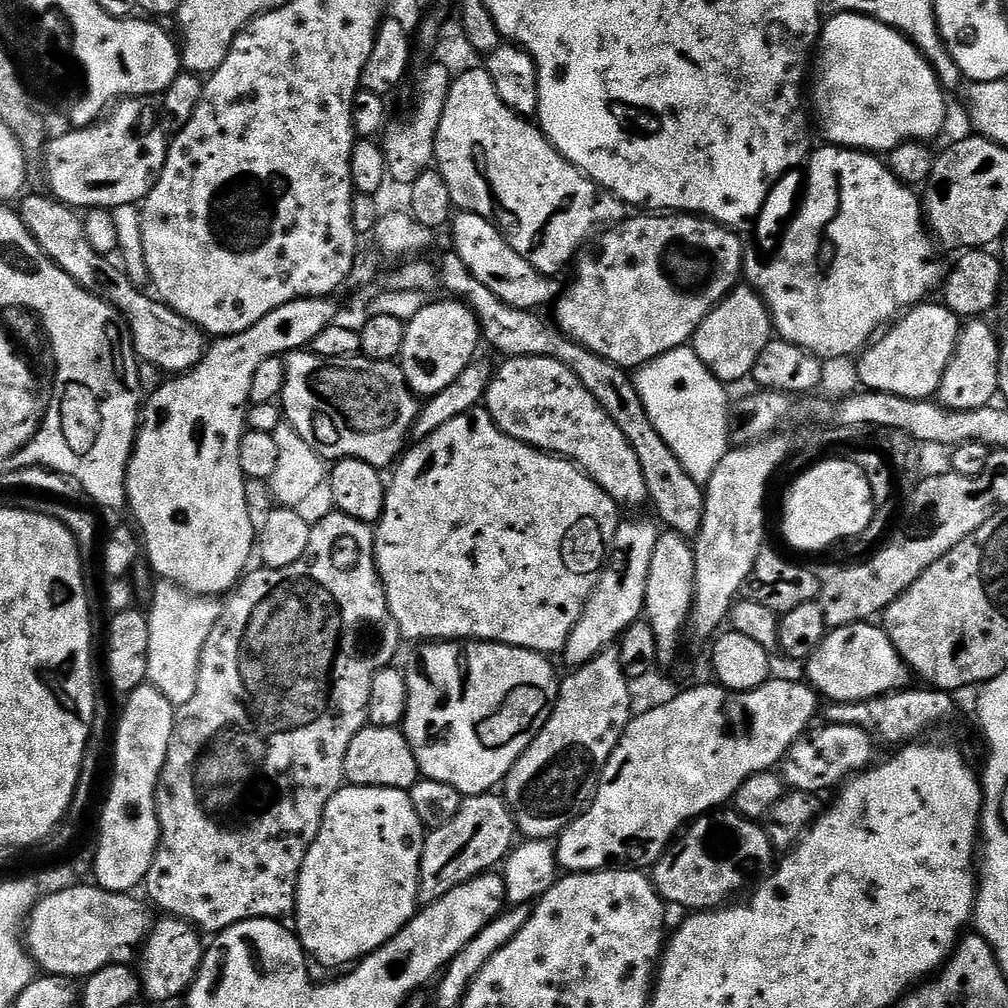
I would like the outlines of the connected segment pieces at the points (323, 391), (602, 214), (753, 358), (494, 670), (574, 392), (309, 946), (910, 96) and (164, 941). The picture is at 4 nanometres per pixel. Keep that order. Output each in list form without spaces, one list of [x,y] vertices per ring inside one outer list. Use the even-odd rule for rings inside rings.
[[[301,350],[287,353],[284,369],[286,378],[282,393],[283,419],[294,430],[298,430],[298,434],[302,434],[302,438],[306,438],[306,442],[310,442],[310,446],[314,446],[314,450],[325,461],[361,460],[381,470],[391,469],[399,461],[422,407],[416,393],[409,388],[399,363],[391,360],[378,362],[359,354],[326,358],[317,356],[311,350]],[[395,424],[396,432],[391,432]]]
[[[484,66],[461,72],[453,79],[442,110],[442,122],[438,126],[434,164],[446,186],[450,186],[450,198],[457,209],[489,220],[514,251],[545,274],[556,274],[568,259],[569,263],[601,226],[612,226],[625,219],[624,201],[601,190],[560,155],[535,123],[505,106]]]
[[[737,286],[713,308],[709,314],[696,328],[696,334],[690,341],[690,346],[702,358],[702,362],[712,371],[717,378],[725,382],[731,380],[748,380],[752,375],[754,366],[758,362],[758,354],[766,350],[768,341],[773,339],[774,325],[768,310],[768,305],[764,303],[760,293],[751,286]]]
[[[473,640],[471,642],[428,642],[416,656],[416,661],[409,668],[406,668],[408,678],[408,705],[404,715],[402,731],[408,740],[410,750],[414,758],[420,763],[421,777],[433,780],[434,782],[446,782],[446,786],[454,786],[461,797],[482,795],[491,793],[497,786],[503,785],[508,772],[518,762],[518,758],[534,742],[534,738],[546,726],[550,714],[556,705],[556,699],[560,693],[560,680],[552,669],[552,664],[547,655],[543,652],[532,652],[528,648],[515,648],[509,644],[494,644],[487,640]]]
[[[537,356],[508,358],[503,363],[500,369],[495,369],[488,384],[486,407],[492,415],[492,420],[504,433],[510,438],[529,444],[531,448],[539,448],[542,452],[571,460],[573,464],[583,468],[599,488],[606,490],[606,494],[610,494],[610,498],[615,500],[617,505],[629,504],[630,507],[636,508],[648,500],[646,478],[642,476],[638,454],[634,454],[630,442],[626,442],[626,434],[618,430],[610,414],[602,410],[594,394],[590,394],[590,390],[586,390],[586,386],[582,386],[582,382],[574,378],[574,374],[565,364]]]
[[[342,786],[330,798],[320,823],[318,834],[314,842],[308,847],[306,858],[302,862],[300,880],[296,883],[296,910],[294,913],[294,931],[303,946],[305,953],[313,961],[325,964],[328,968],[336,968],[339,964],[352,966],[364,959],[365,956],[376,952],[390,938],[394,938],[403,928],[411,922],[418,911],[420,863],[422,862],[423,846],[426,829],[423,822],[412,805],[411,795],[402,788],[357,788],[355,786]]]
[[[837,11],[836,16],[832,16],[823,21],[818,47],[814,52],[814,76],[816,72],[816,81],[810,84],[810,100],[816,103],[816,116],[820,119],[820,128],[824,131],[824,136],[829,145],[842,148],[851,148],[853,150],[863,150],[873,154],[887,154],[899,144],[909,142],[932,142],[932,139],[944,128],[944,119],[948,116],[948,108],[944,105],[945,89],[942,87],[940,79],[936,77],[936,72],[928,65],[928,59],[916,49],[908,37],[890,27],[889,24],[883,24],[881,20],[875,20],[872,16],[865,16],[858,12]]]
[[[160,918],[153,923],[139,953],[140,968],[138,976],[142,981],[142,992],[152,1000],[172,1000],[175,996],[183,997],[188,989],[192,987],[193,980],[196,979],[196,972],[200,969],[200,962],[204,959],[205,945],[200,944],[201,933],[187,920],[175,918]]]

